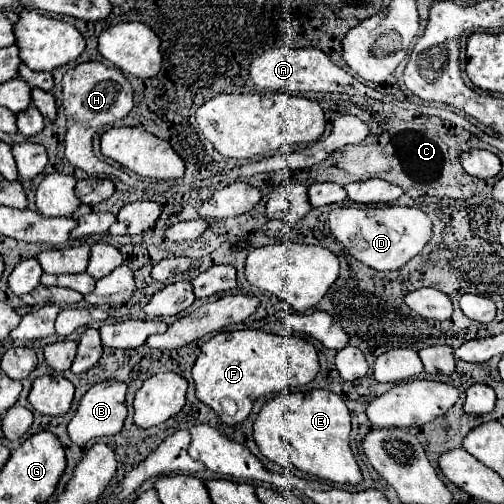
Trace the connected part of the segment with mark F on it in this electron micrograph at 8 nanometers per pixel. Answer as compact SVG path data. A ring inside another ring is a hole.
M240 329L218 333L206 341L200 347L200 355L192 367L192 377L196 385L196 397L214 409L224 423L236 425L250 415L252 403L258 397L306 385L316 377L318 369L318 353L312 343L300 337ZM226 403L232 403L234 409L226 409Z

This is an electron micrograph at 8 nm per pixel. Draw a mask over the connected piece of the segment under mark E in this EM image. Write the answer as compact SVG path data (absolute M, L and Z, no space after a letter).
M312 389L312 391L288 391L278 397L272 397L264 407L260 409L258 417L252 425L252 437L264 457L278 463L280 467L294 467L308 475L316 475L320 479L328 479L338 485L358 485L362 481L362 473L358 469L358 463L350 451L348 435L350 435L350 411L340 395L328 391L328 389Z

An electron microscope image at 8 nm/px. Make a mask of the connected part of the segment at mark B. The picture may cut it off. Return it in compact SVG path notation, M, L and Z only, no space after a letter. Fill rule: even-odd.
M106 379L106 381L100 381L96 385L92 385L86 395L82 397L72 421L68 423L68 435L70 439L84 447L90 439L96 439L96 437L110 437L110 435L116 435L120 433L122 425L124 425L124 419L126 419L126 383L122 381L116 381L116 379Z

